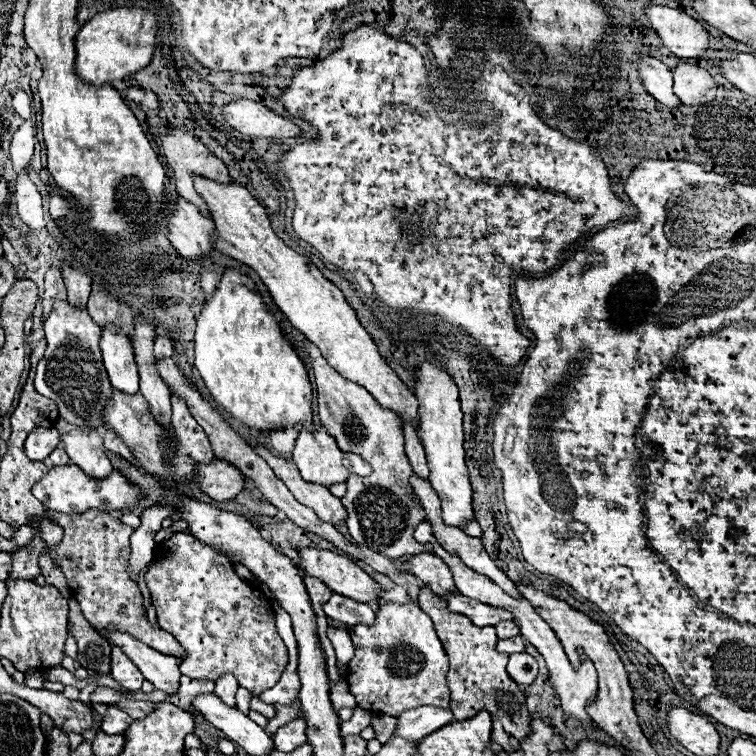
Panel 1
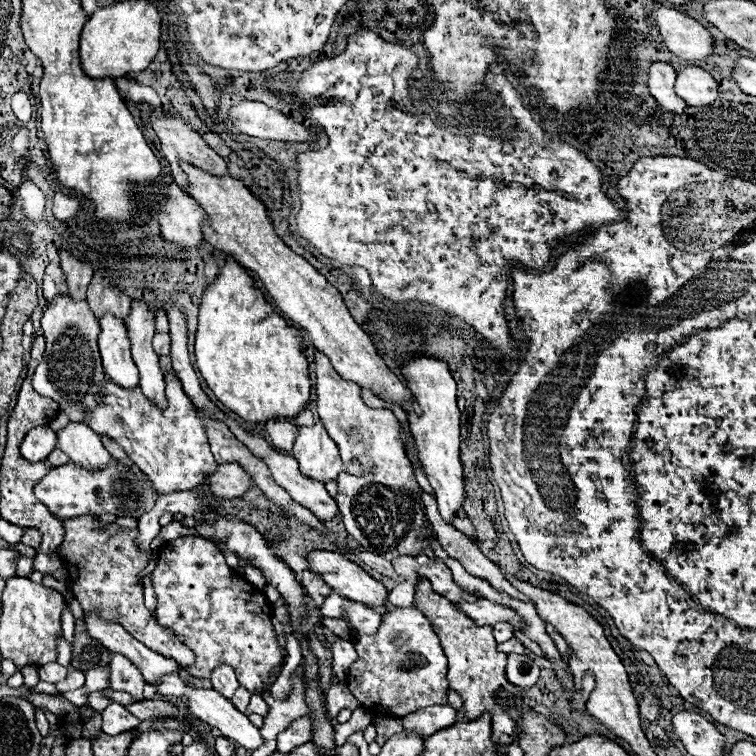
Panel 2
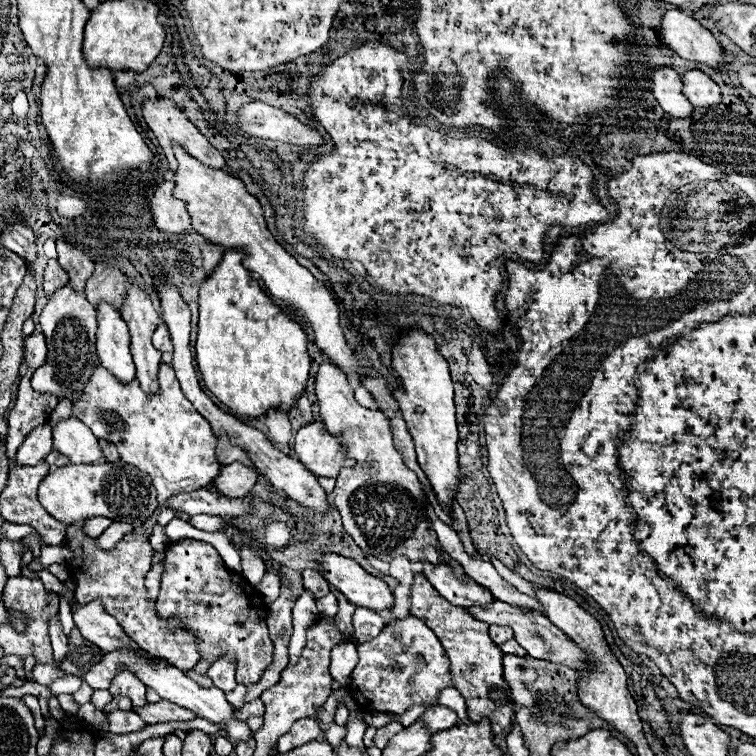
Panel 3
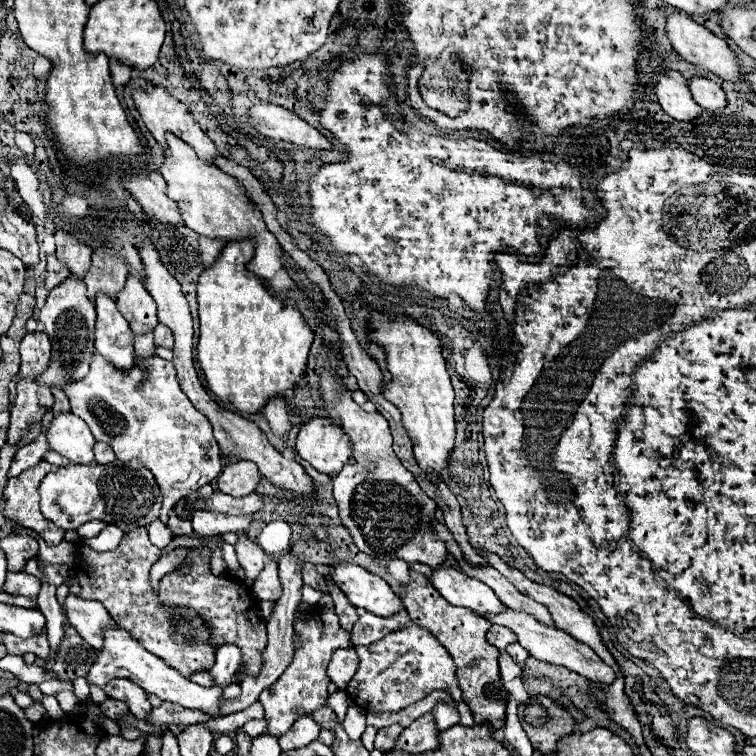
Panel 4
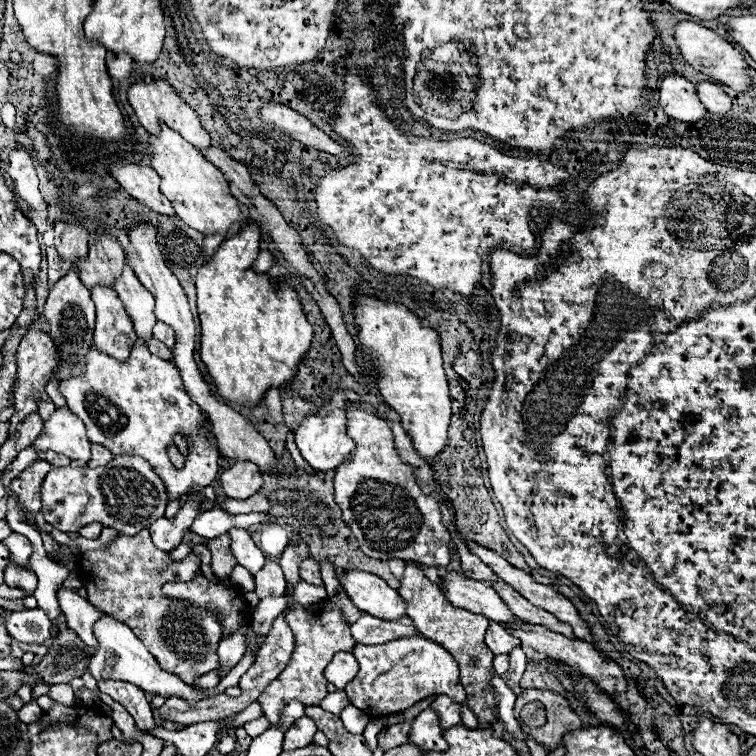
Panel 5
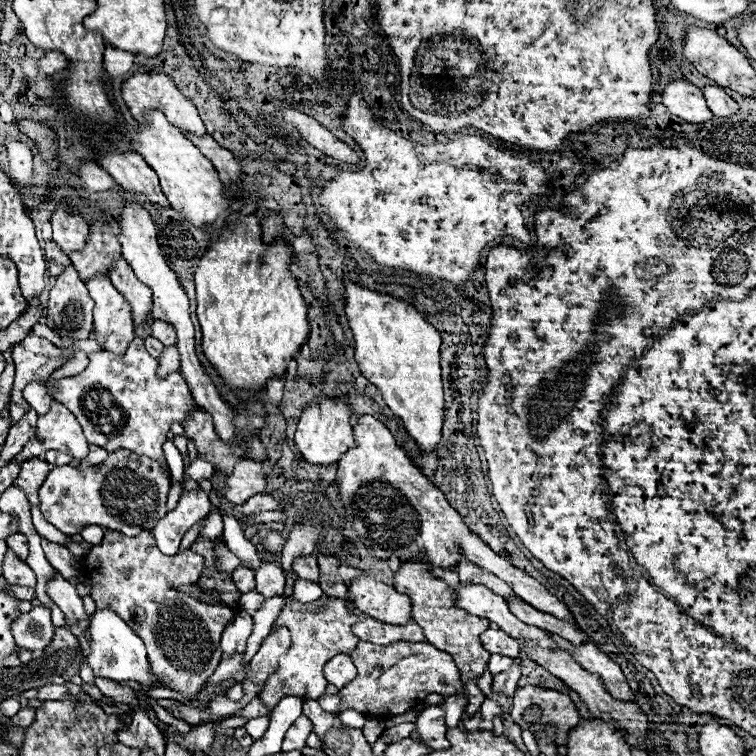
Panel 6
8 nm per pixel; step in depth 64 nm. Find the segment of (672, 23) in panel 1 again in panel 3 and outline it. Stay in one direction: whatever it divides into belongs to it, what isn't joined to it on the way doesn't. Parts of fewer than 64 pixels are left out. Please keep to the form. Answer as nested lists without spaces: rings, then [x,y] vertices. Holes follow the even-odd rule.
[[[668,10],[662,16],[662,36],[664,44],[684,60],[704,62],[712,68],[722,62],[724,50],[712,32],[682,10]]]

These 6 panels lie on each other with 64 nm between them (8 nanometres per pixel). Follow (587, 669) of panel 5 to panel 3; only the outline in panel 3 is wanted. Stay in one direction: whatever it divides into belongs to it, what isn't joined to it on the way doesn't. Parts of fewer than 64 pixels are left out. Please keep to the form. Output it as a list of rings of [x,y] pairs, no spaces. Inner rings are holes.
[[[492,602],[492,604],[486,604],[486,606],[470,606],[466,608],[476,620],[480,622],[486,622],[486,624],[500,624],[500,626],[510,626],[514,630],[514,638],[520,646],[526,648],[526,652],[538,660],[548,660],[548,662],[554,662],[554,664],[564,664],[568,668],[574,668],[574,670],[580,670],[580,668],[586,668],[586,654],[562,632],[558,630],[556,626],[552,626],[552,622],[548,622],[546,616],[542,616],[540,612],[532,614],[532,612],[522,612],[520,608],[516,606],[510,606],[506,602]]]

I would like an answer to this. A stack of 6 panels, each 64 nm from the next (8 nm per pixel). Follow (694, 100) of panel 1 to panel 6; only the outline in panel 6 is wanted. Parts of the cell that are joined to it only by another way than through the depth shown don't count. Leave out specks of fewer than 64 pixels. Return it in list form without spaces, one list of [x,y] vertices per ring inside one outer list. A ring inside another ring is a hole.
[[[704,86],[702,92],[714,116],[728,116],[728,114],[738,112],[738,104],[720,86]]]

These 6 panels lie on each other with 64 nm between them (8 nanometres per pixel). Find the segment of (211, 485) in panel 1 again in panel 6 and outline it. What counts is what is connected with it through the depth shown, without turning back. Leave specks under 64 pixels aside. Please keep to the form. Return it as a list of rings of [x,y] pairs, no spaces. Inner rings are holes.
[[[240,460],[232,474],[226,476],[226,486],[224,486],[224,496],[234,502],[234,504],[244,504],[250,496],[260,494],[264,490],[264,472],[262,464],[254,460]]]

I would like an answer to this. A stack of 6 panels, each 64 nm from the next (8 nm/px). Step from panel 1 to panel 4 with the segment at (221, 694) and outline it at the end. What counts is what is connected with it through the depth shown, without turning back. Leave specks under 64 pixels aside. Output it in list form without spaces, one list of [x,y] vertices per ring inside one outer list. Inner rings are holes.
[[[232,644],[220,646],[220,650],[216,652],[216,662],[214,662],[214,666],[208,670],[210,676],[214,678],[216,686],[226,688],[226,686],[232,684],[232,676],[234,676],[234,672],[236,672],[238,666],[240,666],[240,656],[242,656],[242,654],[240,654],[238,646],[232,646]]]

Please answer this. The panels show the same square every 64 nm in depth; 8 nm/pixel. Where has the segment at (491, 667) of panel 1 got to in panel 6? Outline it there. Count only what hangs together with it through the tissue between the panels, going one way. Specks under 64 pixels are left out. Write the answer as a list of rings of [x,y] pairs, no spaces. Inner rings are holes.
[[[412,558],[408,562],[402,562],[398,574],[394,576],[394,588],[400,594],[406,594],[410,598],[412,620],[424,630],[426,640],[432,642],[436,648],[452,654],[452,658],[454,658],[454,662],[456,662],[456,666],[462,674],[462,682],[464,682],[464,688],[466,688],[466,694],[468,694],[466,712],[470,716],[474,716],[474,714],[480,712],[480,706],[486,700],[486,696],[478,688],[478,678],[486,672],[490,654],[482,648],[480,634],[484,630],[488,630],[490,622],[486,618],[478,618],[478,616],[468,614],[466,610],[460,610],[454,604],[452,588],[444,580],[434,578],[430,574],[430,568],[432,566],[428,566],[428,562],[424,562],[424,558]]]

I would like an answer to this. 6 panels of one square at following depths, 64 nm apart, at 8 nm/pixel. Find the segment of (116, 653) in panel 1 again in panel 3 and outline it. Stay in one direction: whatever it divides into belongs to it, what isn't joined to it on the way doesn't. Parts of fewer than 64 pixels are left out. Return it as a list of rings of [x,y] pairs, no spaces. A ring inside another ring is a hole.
[[[128,668],[120,670],[120,672],[114,676],[108,692],[114,694],[114,696],[116,696],[116,694],[128,696],[128,698],[132,700],[132,706],[134,706],[134,708],[136,708],[136,706],[144,706],[144,702],[146,702],[146,686],[144,686],[144,684],[138,680],[138,676],[136,676],[134,672],[130,672]]]

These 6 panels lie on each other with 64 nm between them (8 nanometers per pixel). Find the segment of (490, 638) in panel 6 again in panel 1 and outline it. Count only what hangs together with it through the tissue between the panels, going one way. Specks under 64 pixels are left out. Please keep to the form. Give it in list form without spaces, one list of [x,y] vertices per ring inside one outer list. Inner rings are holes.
[[[498,622],[496,632],[498,632],[498,638],[512,638],[520,634],[520,626],[518,622]]]

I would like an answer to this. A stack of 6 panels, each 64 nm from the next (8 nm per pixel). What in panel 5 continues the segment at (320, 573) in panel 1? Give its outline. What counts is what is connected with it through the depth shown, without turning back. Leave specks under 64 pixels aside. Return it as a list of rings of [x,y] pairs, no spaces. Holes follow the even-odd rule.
[[[350,568],[340,574],[340,584],[354,606],[362,612],[368,612],[382,620],[398,620],[406,616],[404,598],[400,598],[400,594],[376,574]]]

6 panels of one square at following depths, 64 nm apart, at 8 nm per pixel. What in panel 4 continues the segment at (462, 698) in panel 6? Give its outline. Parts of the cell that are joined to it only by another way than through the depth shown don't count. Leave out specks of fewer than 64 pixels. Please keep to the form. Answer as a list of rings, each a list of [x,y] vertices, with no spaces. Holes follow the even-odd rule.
[[[438,702],[432,712],[430,712],[436,720],[436,728],[438,730],[448,730],[450,726],[456,726],[460,722],[460,716],[458,716],[458,710],[452,706],[452,704],[444,704],[444,702]]]

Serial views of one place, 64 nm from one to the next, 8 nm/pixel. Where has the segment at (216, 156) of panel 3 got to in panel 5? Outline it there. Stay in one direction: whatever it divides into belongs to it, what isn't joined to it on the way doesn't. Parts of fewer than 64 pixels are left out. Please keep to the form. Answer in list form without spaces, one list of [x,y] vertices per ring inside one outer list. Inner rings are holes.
[[[150,80],[150,82],[136,82],[130,86],[128,90],[128,100],[130,106],[134,108],[140,124],[150,132],[150,134],[160,134],[160,124],[164,122],[168,128],[180,132],[182,138],[186,138],[190,144],[194,144],[198,150],[206,150],[212,146],[212,140],[208,136],[208,132],[202,128],[198,116],[194,114],[194,110],[182,100],[178,98],[178,94],[174,92],[174,88],[164,82],[164,80]]]

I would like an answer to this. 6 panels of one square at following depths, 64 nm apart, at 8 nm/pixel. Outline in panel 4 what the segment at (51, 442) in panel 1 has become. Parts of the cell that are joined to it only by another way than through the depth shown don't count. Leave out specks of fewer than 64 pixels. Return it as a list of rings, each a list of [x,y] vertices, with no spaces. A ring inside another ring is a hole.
[[[42,430],[30,444],[22,446],[22,448],[16,452],[16,456],[14,456],[14,460],[12,460],[12,466],[10,466],[10,472],[8,472],[8,478],[18,476],[22,470],[36,466],[40,460],[44,460],[44,454],[46,454],[48,450],[50,450],[50,446],[48,446],[48,442],[46,442],[46,432]]]

